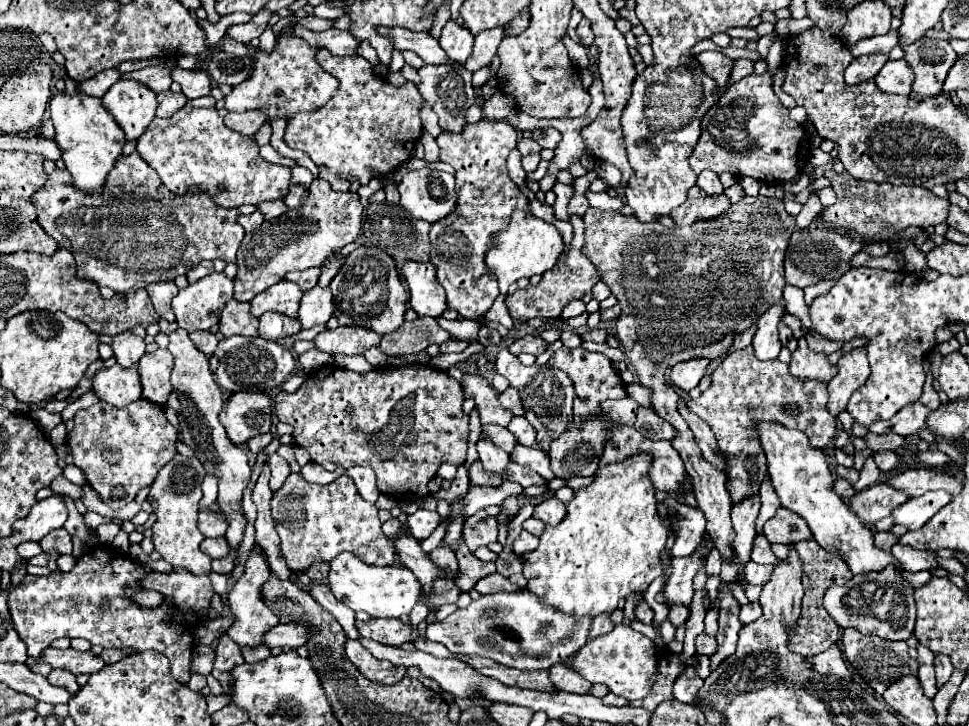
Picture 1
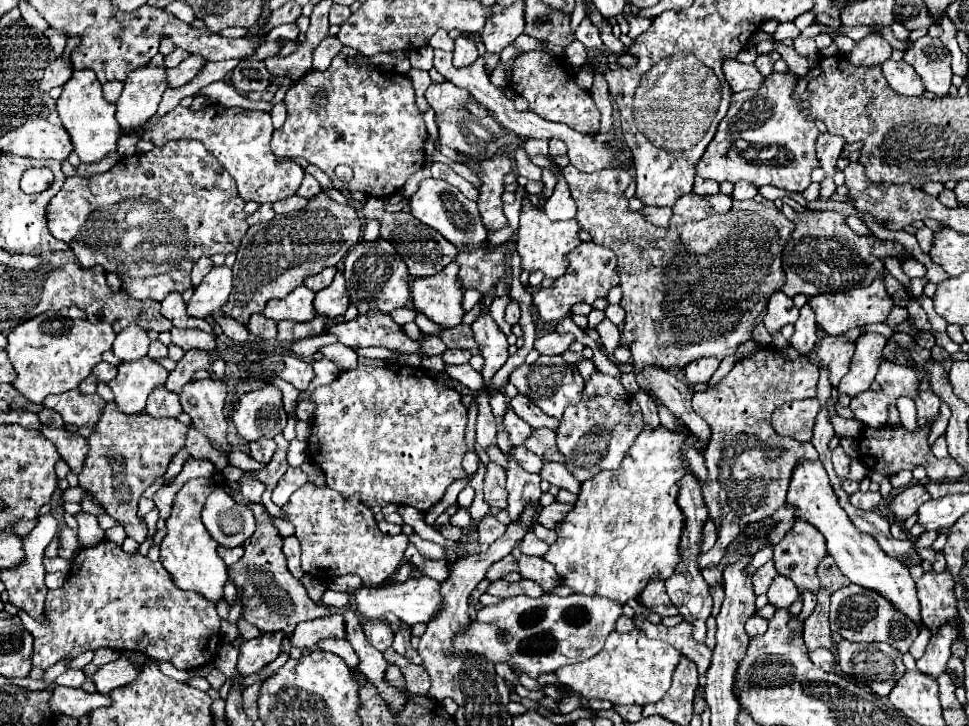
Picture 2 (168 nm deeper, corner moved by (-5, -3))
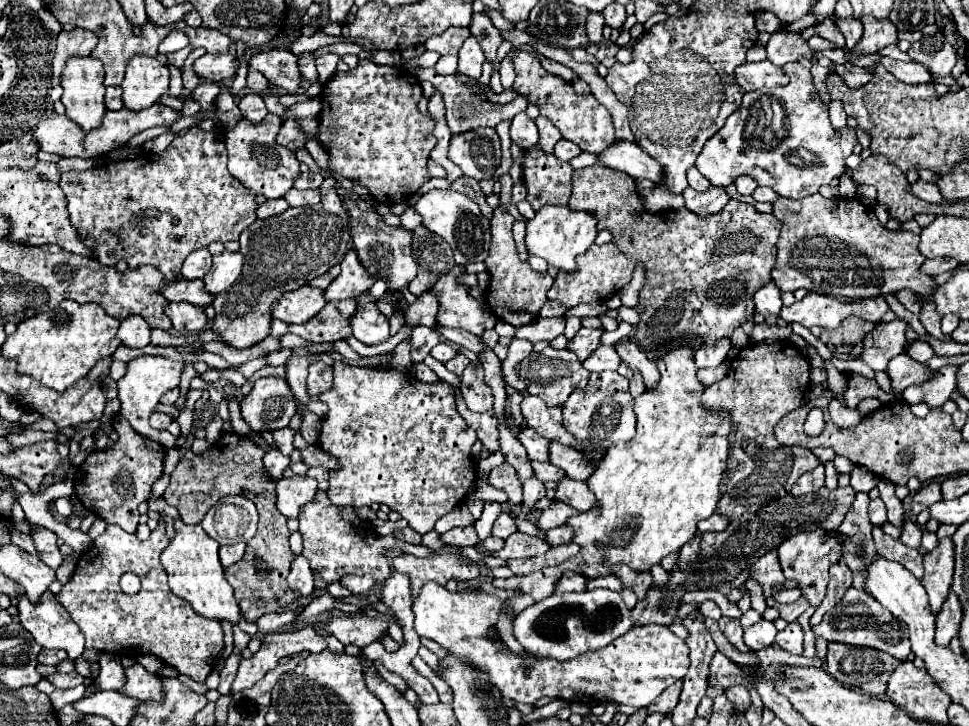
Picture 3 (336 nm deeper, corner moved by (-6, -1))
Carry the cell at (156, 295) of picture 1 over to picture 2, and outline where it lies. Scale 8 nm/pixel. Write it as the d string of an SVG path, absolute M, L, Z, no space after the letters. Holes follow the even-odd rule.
M172 292L170 296L166 296L162 302L160 302L160 312L176 326L176 328L200 328L208 334L214 334L212 332L212 326L206 322L206 320L194 320L190 316L186 316L186 304L182 300L182 296L178 292Z

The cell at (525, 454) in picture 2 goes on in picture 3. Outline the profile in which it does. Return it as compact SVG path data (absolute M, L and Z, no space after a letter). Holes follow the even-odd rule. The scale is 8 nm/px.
M533 462L531 466L533 466L533 470L535 470L535 476L537 476L541 482L549 482L549 480L559 482L559 480L565 478L563 470L559 470L557 466L553 466L553 464L549 464L549 462Z

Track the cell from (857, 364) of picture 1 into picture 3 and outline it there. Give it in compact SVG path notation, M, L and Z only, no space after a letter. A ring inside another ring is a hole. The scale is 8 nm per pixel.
M903 318L877 324L863 340L861 360L867 362L873 370L885 370L893 356L905 352L907 328L909 324Z

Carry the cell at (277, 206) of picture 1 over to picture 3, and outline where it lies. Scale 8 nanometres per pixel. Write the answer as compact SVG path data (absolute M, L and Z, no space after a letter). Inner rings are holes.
M289 190L285 200L291 204L291 206L311 206L311 204L317 204L321 200L321 192L319 190Z

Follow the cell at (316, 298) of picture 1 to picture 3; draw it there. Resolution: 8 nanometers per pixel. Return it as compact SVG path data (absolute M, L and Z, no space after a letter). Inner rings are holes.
M349 250L347 256L341 262L341 272L337 280L331 282L331 286L325 290L327 300L345 300L345 298L357 298L363 292L367 292L379 276L369 276L369 272L359 262L357 250Z

